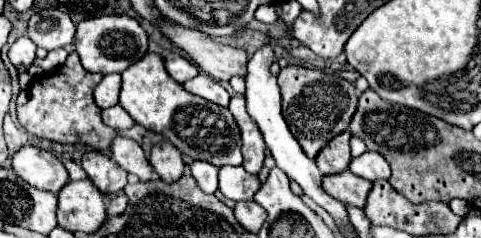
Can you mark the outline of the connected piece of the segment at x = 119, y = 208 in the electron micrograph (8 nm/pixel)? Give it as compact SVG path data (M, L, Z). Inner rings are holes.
M125 193L115 195L115 197L109 201L109 207L107 207L109 217L113 217L113 215L121 215L121 213L127 209L127 203L129 203L129 199L127 199Z

